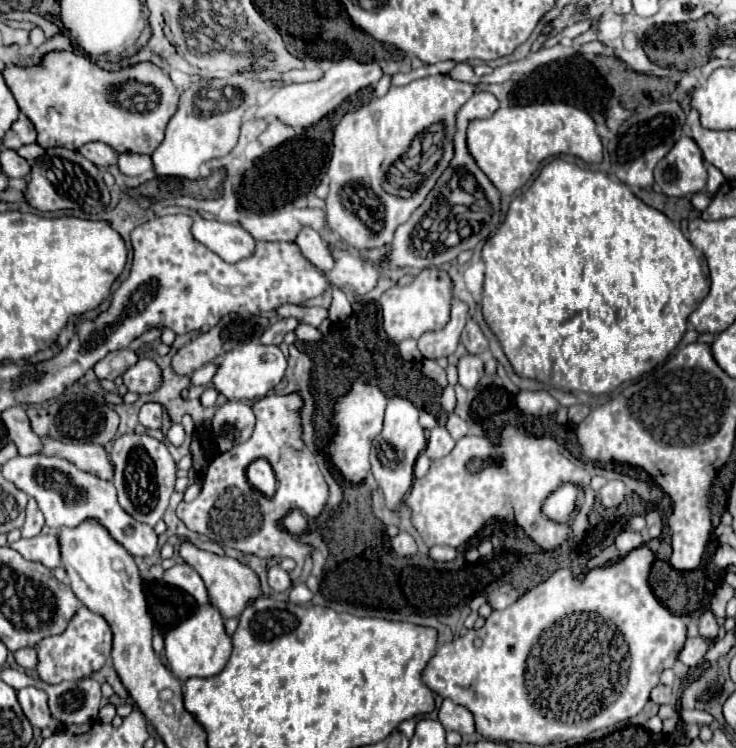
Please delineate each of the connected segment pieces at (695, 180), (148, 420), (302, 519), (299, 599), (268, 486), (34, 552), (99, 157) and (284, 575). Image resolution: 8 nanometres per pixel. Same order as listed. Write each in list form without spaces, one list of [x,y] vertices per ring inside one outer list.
[[[682,136],[656,164],[654,178],[666,196],[688,196],[706,188],[706,168],[698,144]]]
[[[148,402],[140,408],[140,424],[152,430],[160,430],[162,428],[162,406]]]
[[[288,512],[282,520],[280,520],[280,526],[290,532],[292,536],[302,536],[310,530],[310,518],[306,518],[302,512]]]
[[[306,584],[292,586],[292,590],[290,590],[290,602],[294,602],[294,604],[306,604],[310,600],[312,600],[312,592],[308,590]]]
[[[254,460],[246,470],[248,482],[262,494],[274,494],[274,472],[266,460]]]
[[[54,532],[40,534],[40,536],[30,538],[30,540],[20,538],[18,542],[10,544],[10,548],[20,552],[26,560],[40,562],[50,570],[60,566],[60,548],[58,548],[58,540],[56,540]]]
[[[98,142],[84,144],[78,152],[86,156],[90,162],[94,162],[96,166],[110,166],[110,164],[116,164],[118,160],[118,154],[112,148],[106,148],[106,144],[98,144]]]
[[[272,566],[268,570],[268,584],[274,592],[284,592],[292,586],[292,580],[290,580],[288,572],[284,572],[280,566]]]

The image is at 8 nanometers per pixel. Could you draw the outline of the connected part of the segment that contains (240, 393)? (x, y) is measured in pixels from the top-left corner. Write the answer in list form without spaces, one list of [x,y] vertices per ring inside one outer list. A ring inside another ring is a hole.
[[[248,342],[236,350],[226,352],[220,360],[216,360],[218,370],[212,378],[212,388],[226,396],[228,400],[260,400],[272,390],[282,378],[286,370],[286,358],[278,346],[266,346],[260,342]]]

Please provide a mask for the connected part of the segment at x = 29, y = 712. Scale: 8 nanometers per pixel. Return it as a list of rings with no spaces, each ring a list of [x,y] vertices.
[[[26,686],[26,688],[18,690],[18,700],[20,700],[20,706],[22,706],[26,718],[30,720],[30,724],[34,728],[50,728],[52,732],[60,732],[64,728],[62,722],[50,714],[48,696],[42,688]]]

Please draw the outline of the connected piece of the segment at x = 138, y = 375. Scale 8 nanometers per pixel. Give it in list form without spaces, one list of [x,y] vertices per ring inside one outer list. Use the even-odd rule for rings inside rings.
[[[140,358],[132,368],[124,372],[124,384],[130,392],[150,394],[162,386],[162,370],[152,358]]]

